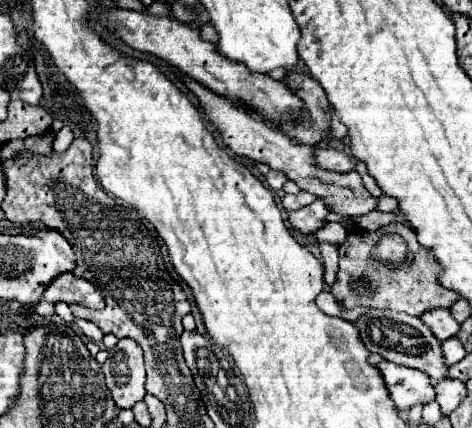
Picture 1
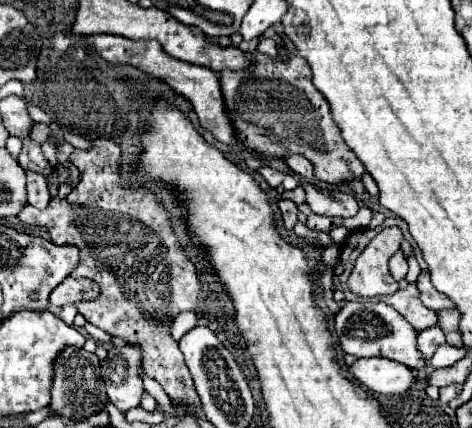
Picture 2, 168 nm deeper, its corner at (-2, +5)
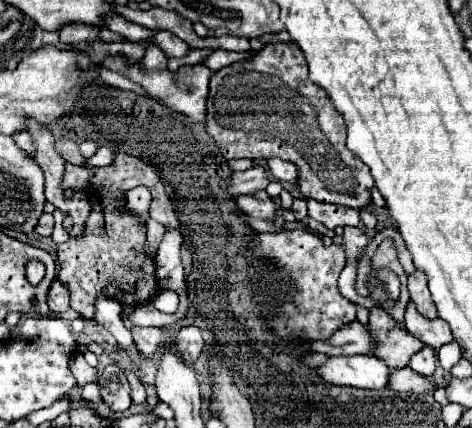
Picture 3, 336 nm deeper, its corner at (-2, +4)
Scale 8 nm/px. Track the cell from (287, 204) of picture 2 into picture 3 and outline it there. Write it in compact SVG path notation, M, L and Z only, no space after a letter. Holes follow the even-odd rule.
M256 191L252 195L238 195L234 201L244 213L248 213L252 217L258 217L258 219L270 219L276 211L276 205L268 197L266 191Z

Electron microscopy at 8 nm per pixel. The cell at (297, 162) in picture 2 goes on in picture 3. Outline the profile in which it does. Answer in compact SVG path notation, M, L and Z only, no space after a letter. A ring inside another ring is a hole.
M268 159L268 173L274 181L296 181L298 179L298 169L290 163L290 161L282 161L282 159Z

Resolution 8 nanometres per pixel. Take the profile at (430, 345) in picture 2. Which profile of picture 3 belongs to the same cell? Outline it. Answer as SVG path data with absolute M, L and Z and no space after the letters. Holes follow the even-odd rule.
M424 347L422 351L418 351L418 355L414 355L410 359L408 367L412 371L416 371L418 375L432 377L432 373L436 371L436 351L432 347Z

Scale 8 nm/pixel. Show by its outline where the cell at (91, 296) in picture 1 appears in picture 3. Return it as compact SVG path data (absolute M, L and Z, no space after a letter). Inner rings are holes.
M54 281L48 291L48 307L54 313L64 313L70 307L70 293L66 291L66 285Z

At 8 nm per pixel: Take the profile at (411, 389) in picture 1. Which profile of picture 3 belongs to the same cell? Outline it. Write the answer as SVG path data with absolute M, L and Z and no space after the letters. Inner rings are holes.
M336 355L318 367L318 375L328 385L346 385L360 389L384 389L390 369L370 355Z

